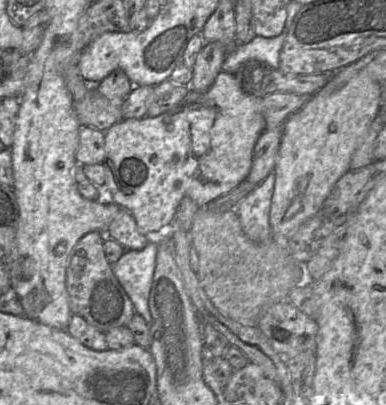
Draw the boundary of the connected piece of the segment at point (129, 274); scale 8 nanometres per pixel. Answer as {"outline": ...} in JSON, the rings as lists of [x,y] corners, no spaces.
{"outline":[[[149,241],[141,250],[126,249],[120,259],[111,265],[114,276],[133,303],[136,314],[142,316],[147,324],[152,322],[148,301],[156,266],[157,248],[157,243]]]}

